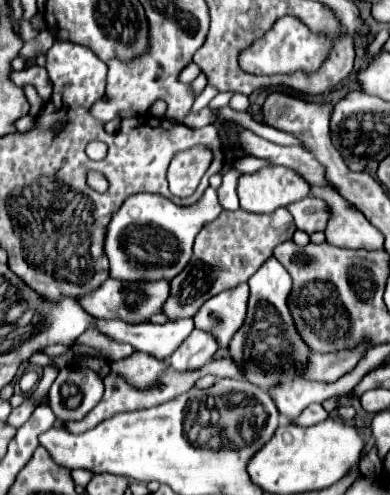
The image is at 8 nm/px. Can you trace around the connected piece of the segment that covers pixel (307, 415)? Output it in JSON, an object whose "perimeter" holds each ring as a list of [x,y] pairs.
{"perimeter":[[[312,403],[312,405],[306,407],[292,423],[294,423],[294,425],[300,425],[300,427],[310,427],[310,425],[314,425],[314,423],[324,421],[326,417],[328,417],[328,413],[324,411],[324,407],[318,405],[318,403]]]}

